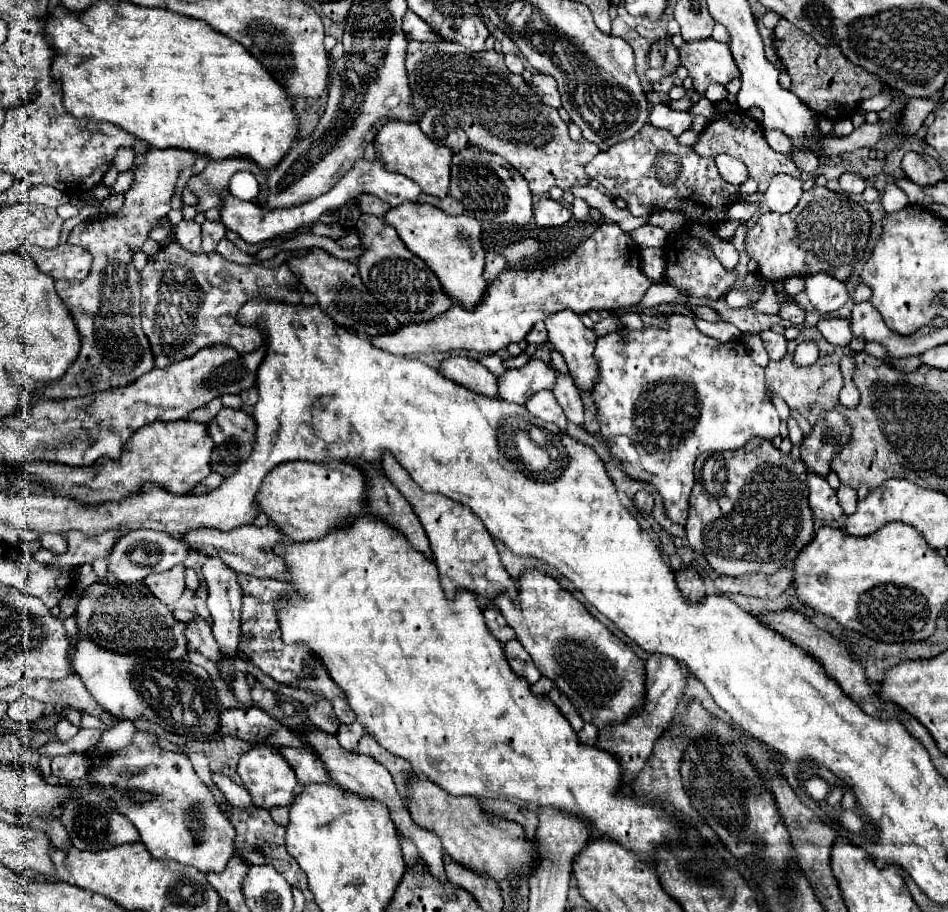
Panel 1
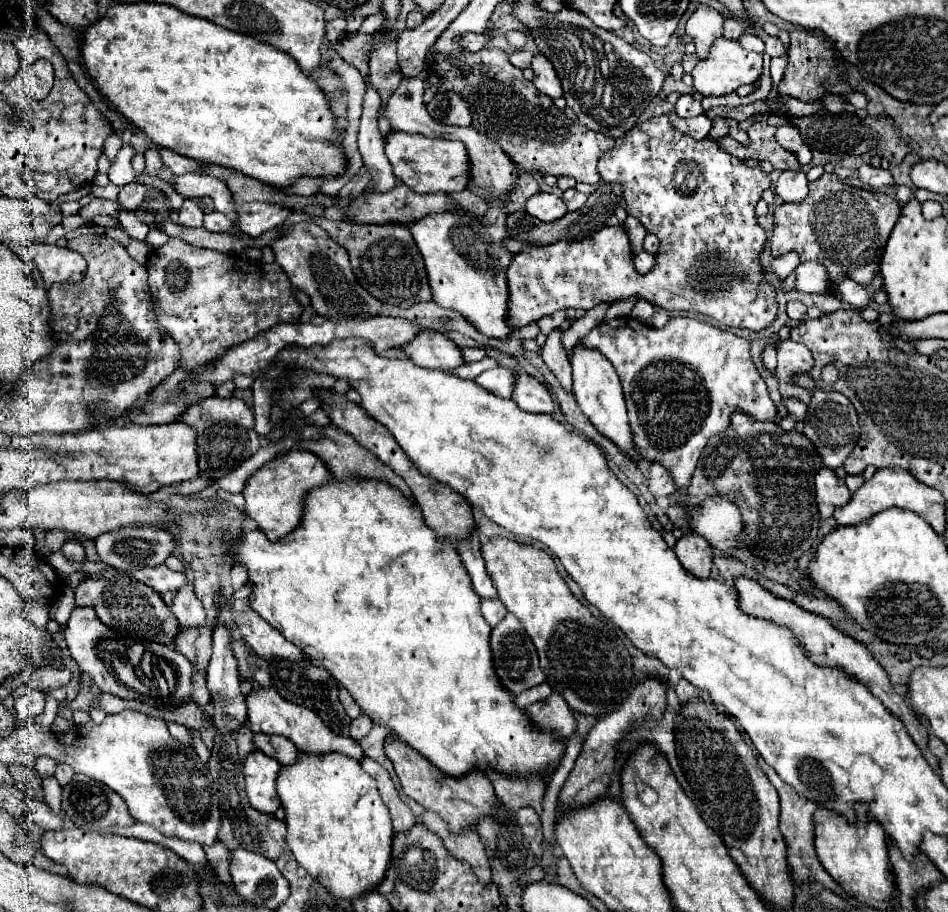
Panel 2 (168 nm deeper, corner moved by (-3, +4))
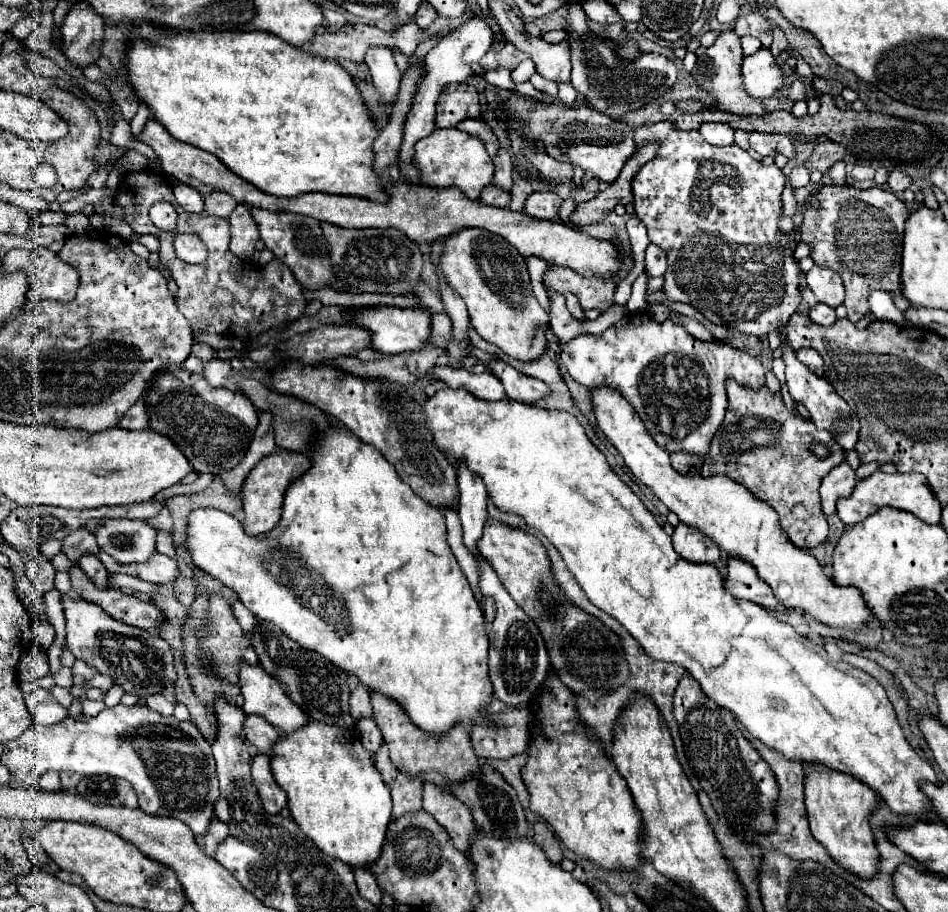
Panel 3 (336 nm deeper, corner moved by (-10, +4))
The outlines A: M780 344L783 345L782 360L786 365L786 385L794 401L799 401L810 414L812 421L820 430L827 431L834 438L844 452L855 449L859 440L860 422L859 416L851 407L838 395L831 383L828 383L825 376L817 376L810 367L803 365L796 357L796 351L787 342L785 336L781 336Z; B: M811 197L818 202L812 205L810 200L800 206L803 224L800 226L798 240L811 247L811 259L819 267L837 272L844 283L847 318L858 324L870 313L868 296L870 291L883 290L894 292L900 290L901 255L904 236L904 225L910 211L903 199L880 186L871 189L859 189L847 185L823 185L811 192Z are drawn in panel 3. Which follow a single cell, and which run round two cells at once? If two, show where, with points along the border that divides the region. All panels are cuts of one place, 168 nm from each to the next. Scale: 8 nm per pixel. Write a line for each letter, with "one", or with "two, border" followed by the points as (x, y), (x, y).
A: one
B: one

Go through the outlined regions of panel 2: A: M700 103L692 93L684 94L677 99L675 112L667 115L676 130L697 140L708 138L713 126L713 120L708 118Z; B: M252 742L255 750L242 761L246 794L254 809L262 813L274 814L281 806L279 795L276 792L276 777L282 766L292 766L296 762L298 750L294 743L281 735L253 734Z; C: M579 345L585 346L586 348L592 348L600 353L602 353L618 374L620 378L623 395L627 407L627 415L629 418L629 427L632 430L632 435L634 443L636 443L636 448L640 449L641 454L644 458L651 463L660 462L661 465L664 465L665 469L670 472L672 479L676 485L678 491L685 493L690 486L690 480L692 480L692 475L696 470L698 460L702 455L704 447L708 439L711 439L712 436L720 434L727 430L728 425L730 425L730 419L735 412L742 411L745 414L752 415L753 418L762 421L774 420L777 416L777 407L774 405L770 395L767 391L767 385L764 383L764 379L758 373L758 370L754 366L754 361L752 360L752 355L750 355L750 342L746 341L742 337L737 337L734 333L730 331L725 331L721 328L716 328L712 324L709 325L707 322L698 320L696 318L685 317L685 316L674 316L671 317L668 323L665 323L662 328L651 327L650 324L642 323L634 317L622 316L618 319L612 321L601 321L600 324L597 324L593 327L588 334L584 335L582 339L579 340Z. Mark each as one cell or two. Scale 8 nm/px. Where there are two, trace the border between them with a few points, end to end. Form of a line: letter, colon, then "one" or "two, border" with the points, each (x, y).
A: two, border (675, 112), (682, 117), (705, 113)
B: two, border (255, 750), (261, 750), (283, 765)
C: one

